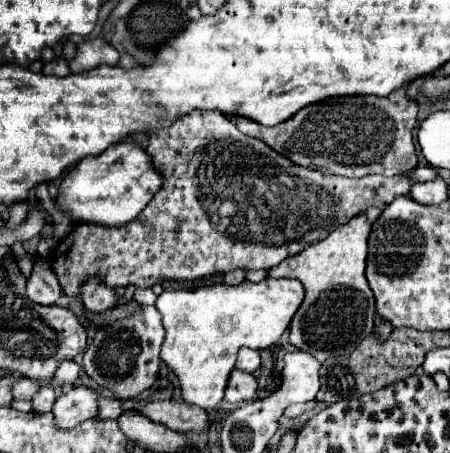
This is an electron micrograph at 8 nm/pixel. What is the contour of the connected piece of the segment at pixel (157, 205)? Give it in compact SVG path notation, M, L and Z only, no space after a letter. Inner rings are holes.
M193 111L179 117L171 127L153 131L147 151L163 177L163 187L139 217L121 227L79 223L67 235L67 241L61 239L57 243L53 273L67 297L79 297L81 285L89 277L101 277L105 285L121 289L129 285L153 287L161 281L193 281L233 269L271 269L283 259L325 239L351 217L365 213L369 207L385 207L395 197L409 195L411 191L411 181L405 175L347 179L299 167L269 149L263 141L243 135L237 125L219 111Z

